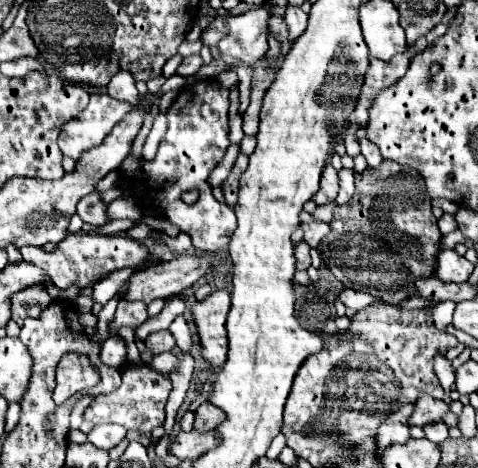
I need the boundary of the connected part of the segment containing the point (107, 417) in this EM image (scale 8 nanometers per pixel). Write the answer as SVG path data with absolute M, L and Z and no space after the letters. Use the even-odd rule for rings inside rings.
M126 362L122 368L122 386L110 394L96 396L94 402L86 408L84 420L90 424L108 424L116 422L124 426L126 430L142 430L142 432L152 432L152 428L162 426L166 418L166 400L172 390L172 382L168 376L162 372L154 370L148 364L134 364Z

